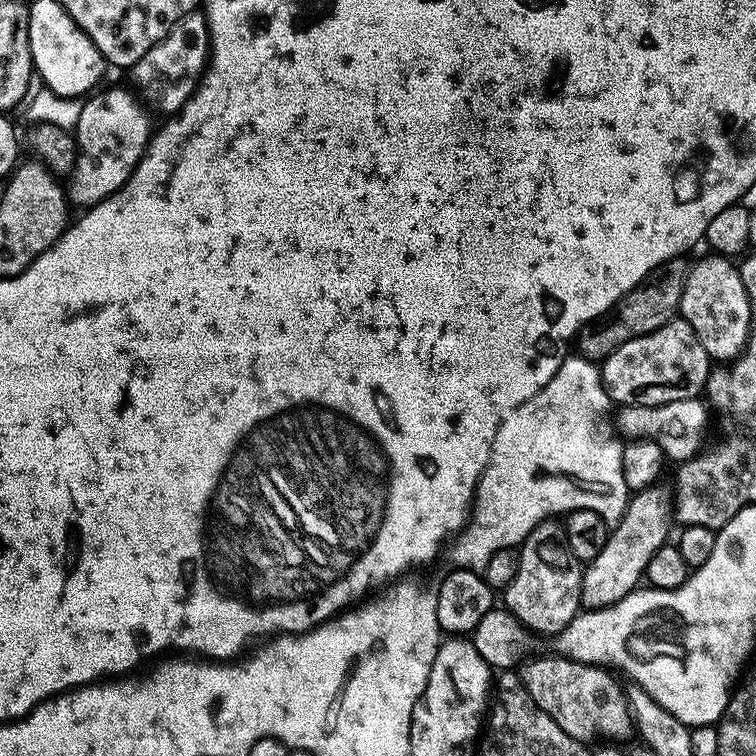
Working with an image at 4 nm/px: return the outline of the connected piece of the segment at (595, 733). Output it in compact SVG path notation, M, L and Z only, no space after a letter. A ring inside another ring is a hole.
M539 656L532 658L537 660L529 659L519 669L520 681L536 705L546 710L546 714L550 714L550 718L554 718L554 722L558 722L558 726L570 734L570 738L589 742L605 736L608 739L605 741L620 742L616 740L628 740L634 736L634 721L628 697L622 684L620 688L619 682L612 677L615 675L611 671L594 664L568 660L565 656Z

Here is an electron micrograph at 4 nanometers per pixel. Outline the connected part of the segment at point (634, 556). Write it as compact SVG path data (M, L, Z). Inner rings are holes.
M660 486L643 488L629 499L620 520L608 533L606 546L598 553L598 558L587 561L584 577L580 583L580 602L585 609L609 608L618 603L626 594L636 591L644 580L646 562L654 558L654 553L669 539L670 496Z

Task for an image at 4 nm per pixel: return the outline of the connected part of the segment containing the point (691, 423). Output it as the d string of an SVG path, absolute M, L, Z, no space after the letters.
M703 399L679 400L678 402L666 402L662 406L630 406L623 405L616 416L616 428L621 432L621 437L628 440L649 440L659 446L669 461L683 462L692 459L701 451L704 440L704 427L710 424L710 412Z

